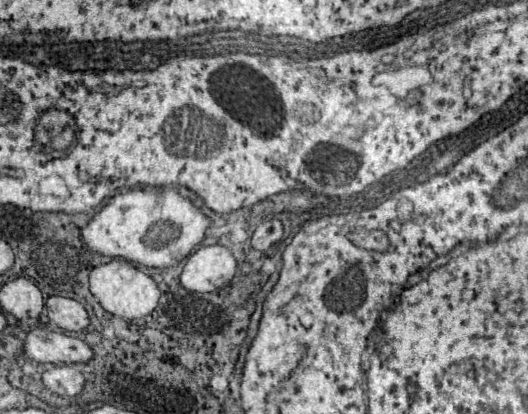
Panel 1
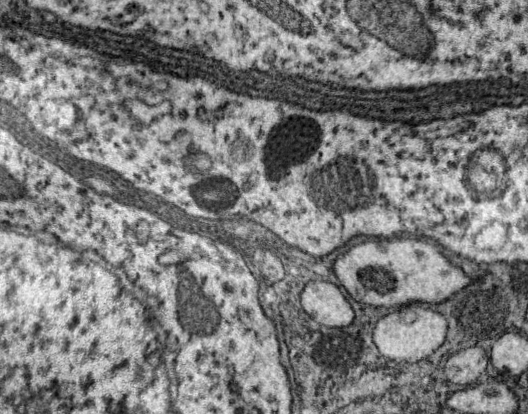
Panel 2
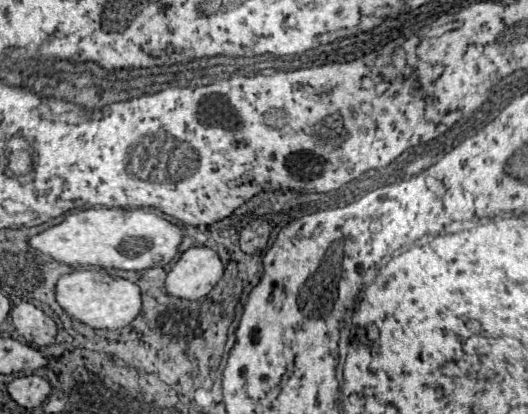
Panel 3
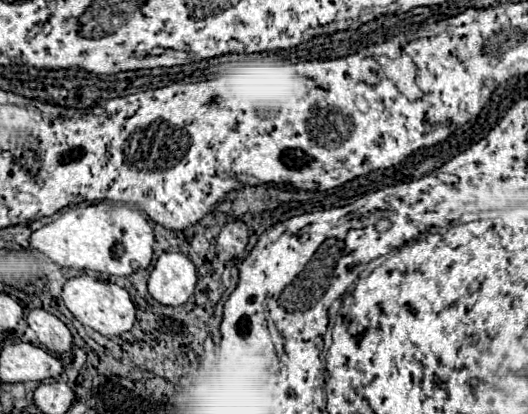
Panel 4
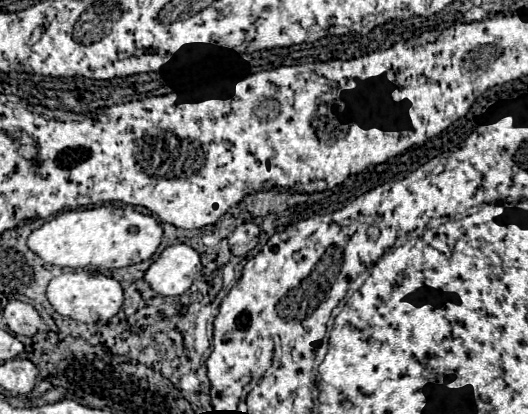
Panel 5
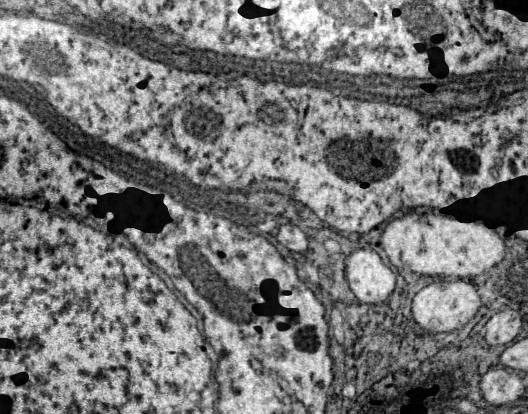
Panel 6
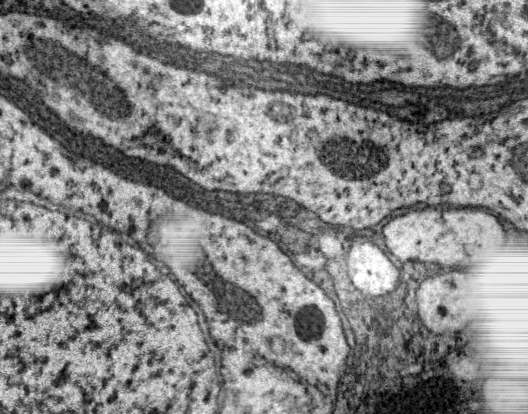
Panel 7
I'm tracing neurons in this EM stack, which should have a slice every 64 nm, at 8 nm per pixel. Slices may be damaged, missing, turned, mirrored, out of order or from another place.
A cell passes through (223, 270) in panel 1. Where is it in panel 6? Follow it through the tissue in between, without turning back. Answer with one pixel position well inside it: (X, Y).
(370, 279)

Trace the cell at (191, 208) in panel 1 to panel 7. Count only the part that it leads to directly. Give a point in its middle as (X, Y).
(457, 238)

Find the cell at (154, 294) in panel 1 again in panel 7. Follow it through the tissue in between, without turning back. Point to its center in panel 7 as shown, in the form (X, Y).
(444, 303)

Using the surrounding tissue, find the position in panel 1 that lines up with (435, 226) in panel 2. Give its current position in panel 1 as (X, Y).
(106, 179)

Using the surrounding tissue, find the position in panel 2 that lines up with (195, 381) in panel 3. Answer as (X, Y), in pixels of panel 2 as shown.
(322, 400)

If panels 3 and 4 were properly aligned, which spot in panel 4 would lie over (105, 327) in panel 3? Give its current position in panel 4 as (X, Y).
(116, 332)

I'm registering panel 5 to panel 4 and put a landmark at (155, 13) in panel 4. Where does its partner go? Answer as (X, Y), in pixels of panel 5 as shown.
(137, 13)

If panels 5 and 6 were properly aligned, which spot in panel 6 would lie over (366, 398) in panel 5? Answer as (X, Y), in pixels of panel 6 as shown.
(165, 395)

